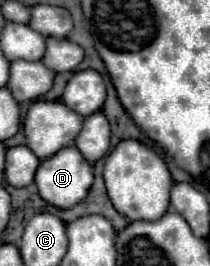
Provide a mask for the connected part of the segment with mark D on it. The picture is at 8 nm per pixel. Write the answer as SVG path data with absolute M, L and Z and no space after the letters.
M68 147L40 163L34 183L44 201L70 209L88 195L92 179L92 165L84 161L76 147Z

